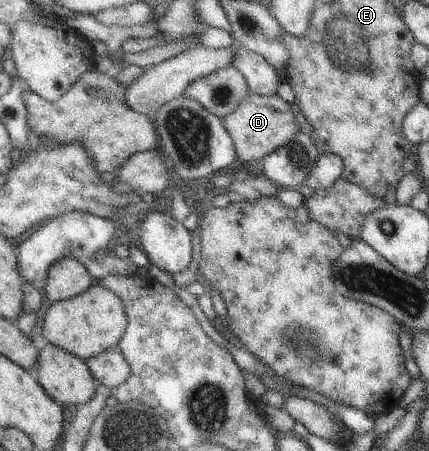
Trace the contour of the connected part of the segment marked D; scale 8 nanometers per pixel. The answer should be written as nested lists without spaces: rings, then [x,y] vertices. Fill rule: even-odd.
[[[251,91],[243,98],[237,111],[223,119],[223,125],[233,138],[237,163],[249,166],[258,166],[270,153],[283,147],[294,135],[302,132],[290,104],[277,94],[262,96]]]

